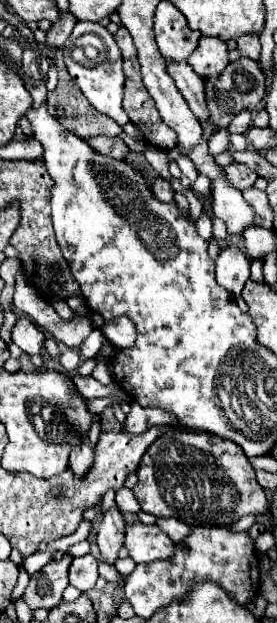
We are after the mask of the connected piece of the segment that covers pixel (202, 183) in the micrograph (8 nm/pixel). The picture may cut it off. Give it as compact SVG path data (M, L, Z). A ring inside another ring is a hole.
M198 177L192 189L194 189L196 193L200 193L200 197L202 197L204 201L208 201L208 203L212 201L212 197L210 197L210 193L212 193L212 187L208 185L208 177Z

